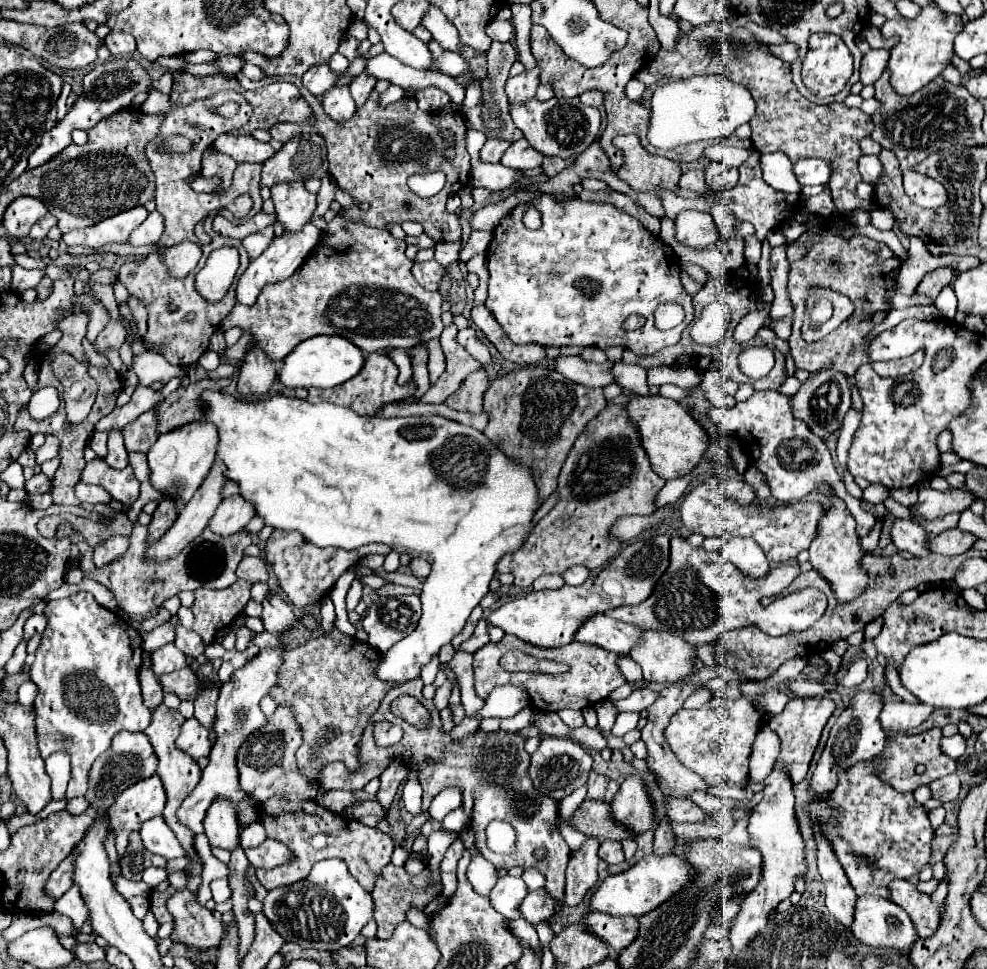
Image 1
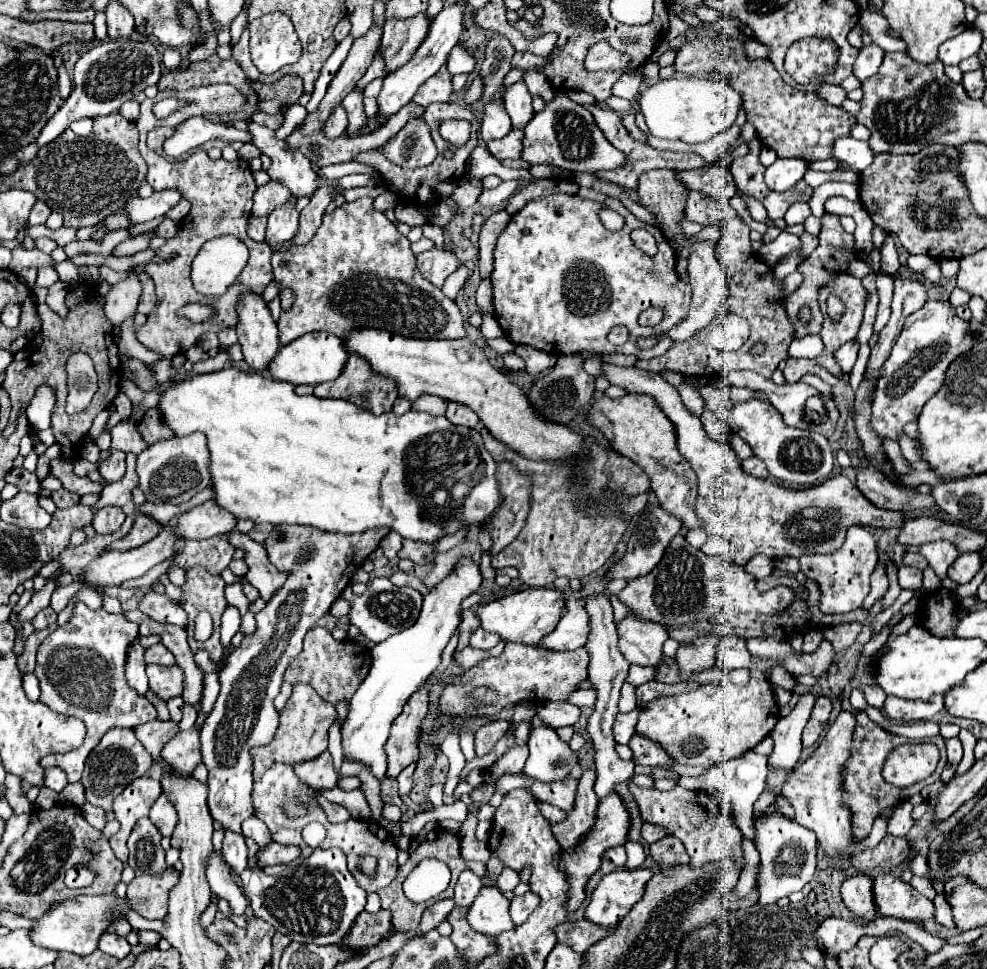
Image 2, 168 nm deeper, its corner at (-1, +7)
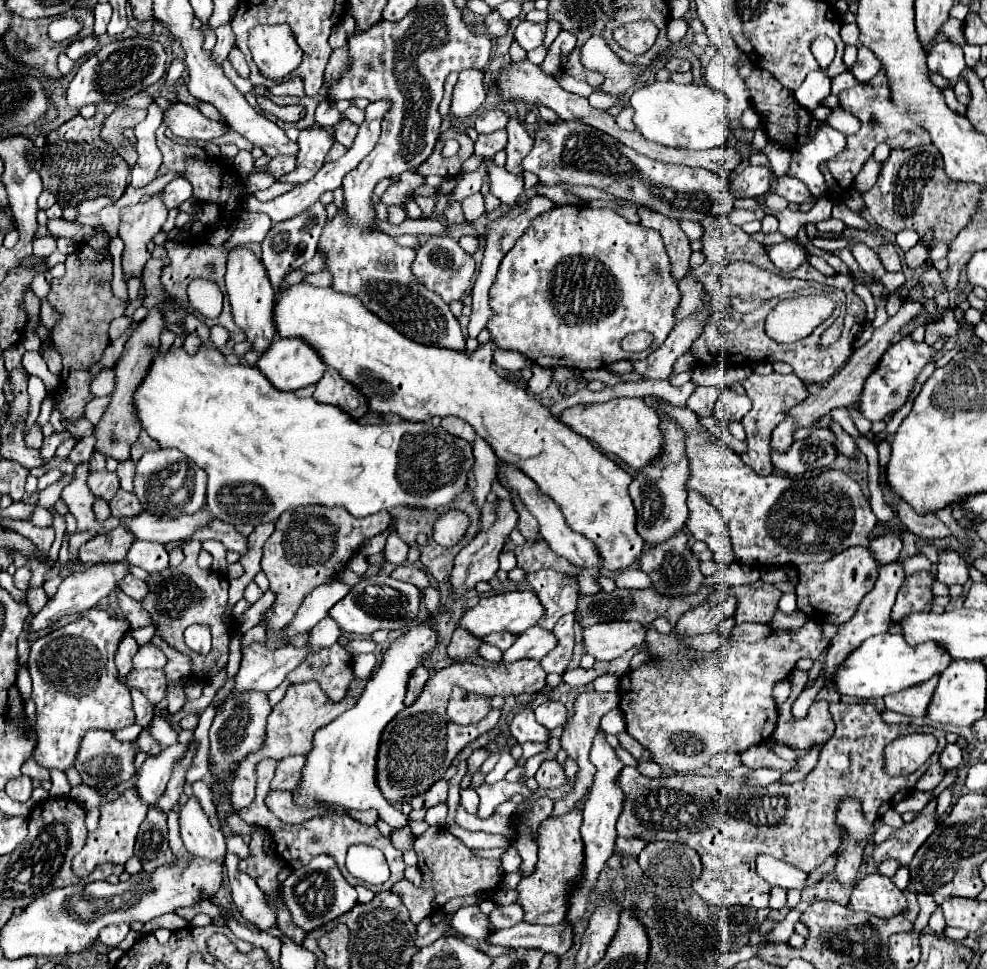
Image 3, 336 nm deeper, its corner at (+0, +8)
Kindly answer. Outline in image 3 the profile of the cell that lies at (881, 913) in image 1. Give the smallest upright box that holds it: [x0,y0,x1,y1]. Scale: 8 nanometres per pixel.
[835,798,875,888]

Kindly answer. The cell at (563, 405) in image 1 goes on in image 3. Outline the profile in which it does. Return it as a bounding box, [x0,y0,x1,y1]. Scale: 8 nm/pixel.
[451,500,517,598]

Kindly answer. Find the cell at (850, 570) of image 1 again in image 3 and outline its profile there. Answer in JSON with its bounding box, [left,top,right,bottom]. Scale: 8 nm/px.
[797,546,877,624]

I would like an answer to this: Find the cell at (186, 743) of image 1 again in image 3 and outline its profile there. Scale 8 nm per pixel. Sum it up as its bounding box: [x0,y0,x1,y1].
[135,744,185,806]

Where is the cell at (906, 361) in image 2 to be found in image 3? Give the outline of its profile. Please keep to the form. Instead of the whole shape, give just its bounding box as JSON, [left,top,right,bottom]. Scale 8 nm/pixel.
[857,336,933,422]

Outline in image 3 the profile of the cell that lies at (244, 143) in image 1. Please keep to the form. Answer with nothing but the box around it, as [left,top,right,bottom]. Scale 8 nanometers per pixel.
[163,102,225,140]

